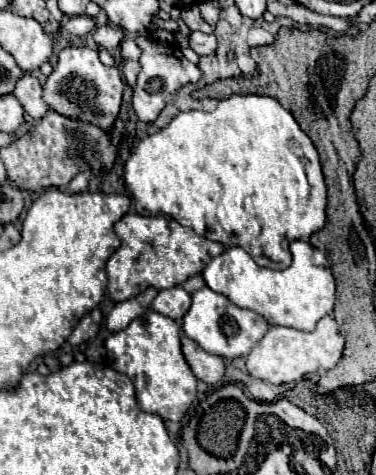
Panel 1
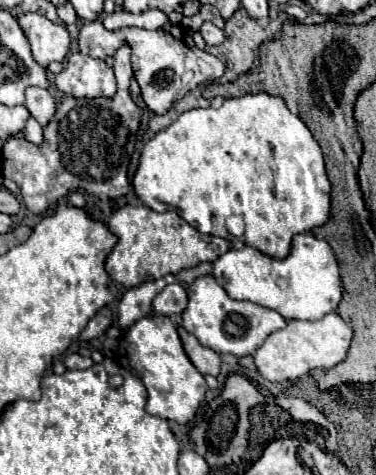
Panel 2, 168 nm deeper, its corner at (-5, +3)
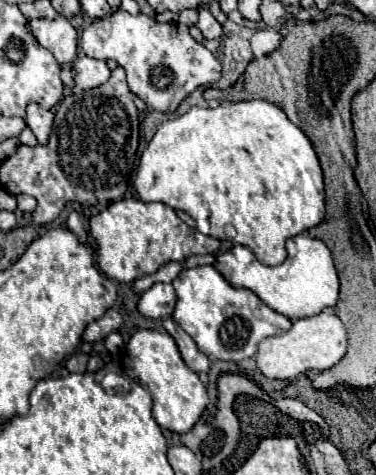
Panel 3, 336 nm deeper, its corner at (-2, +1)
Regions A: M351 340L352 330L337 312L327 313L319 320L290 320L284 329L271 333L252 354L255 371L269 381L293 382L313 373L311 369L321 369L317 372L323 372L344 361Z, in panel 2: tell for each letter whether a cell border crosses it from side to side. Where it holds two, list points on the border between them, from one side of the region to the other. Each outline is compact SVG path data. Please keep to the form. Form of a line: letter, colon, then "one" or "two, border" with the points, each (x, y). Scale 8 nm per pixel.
A: one

